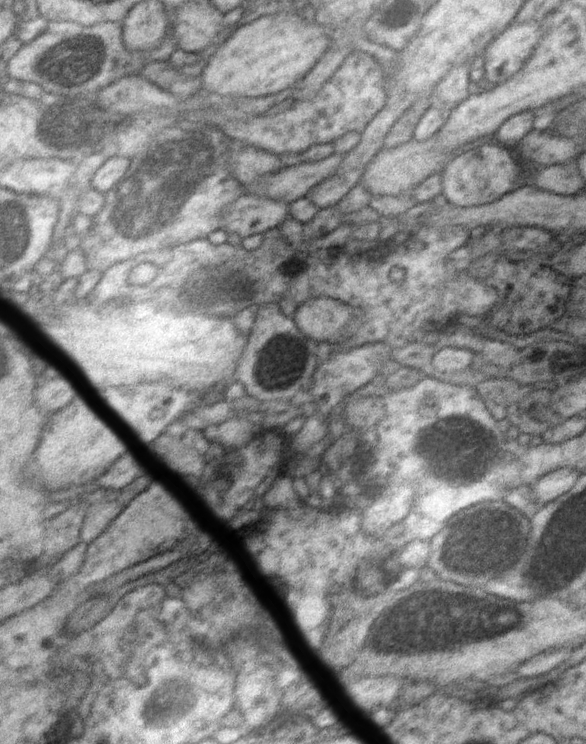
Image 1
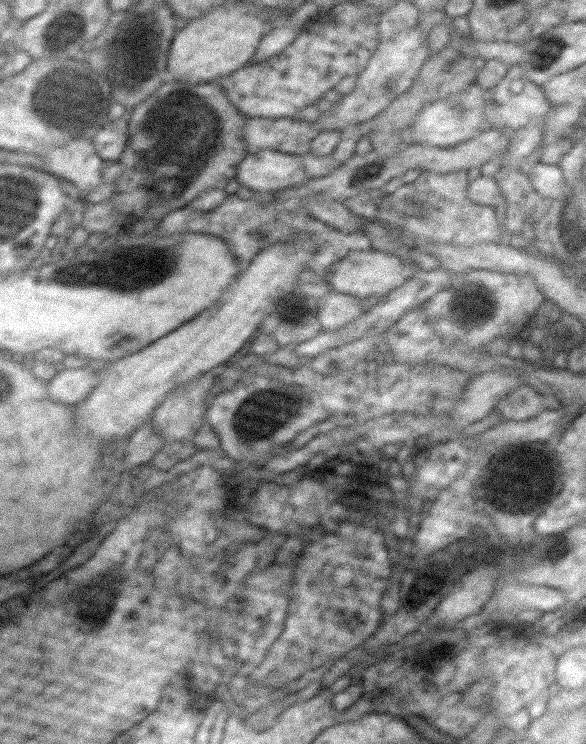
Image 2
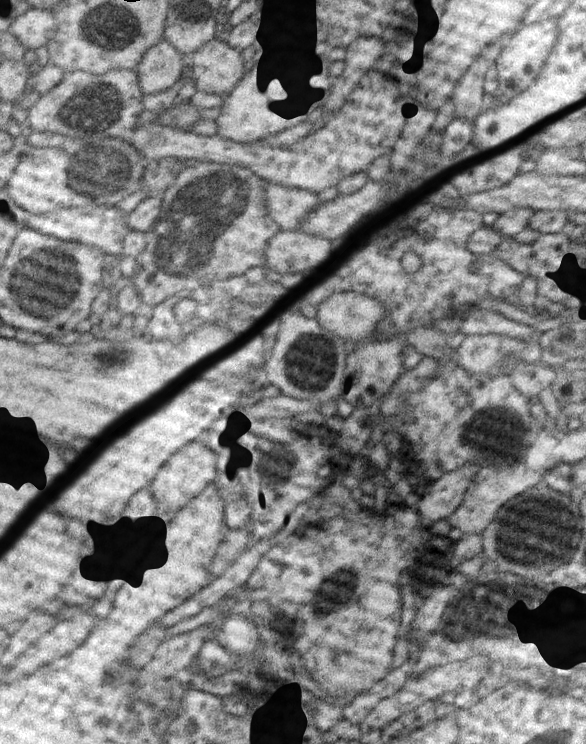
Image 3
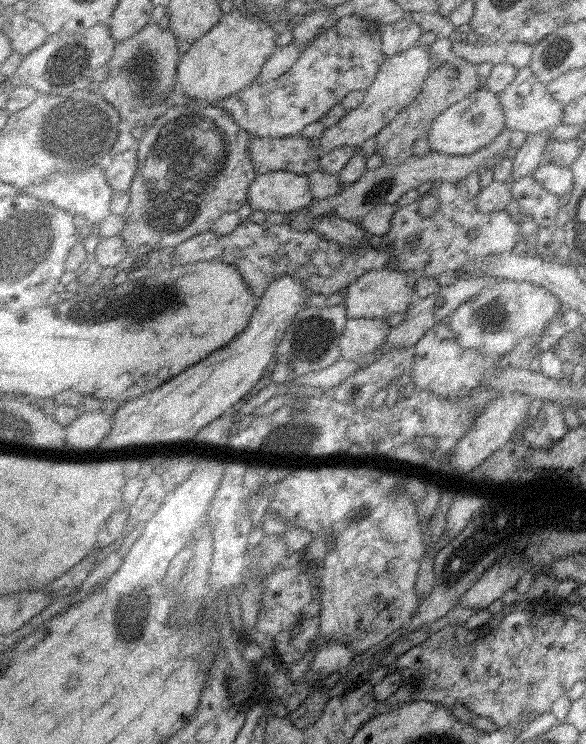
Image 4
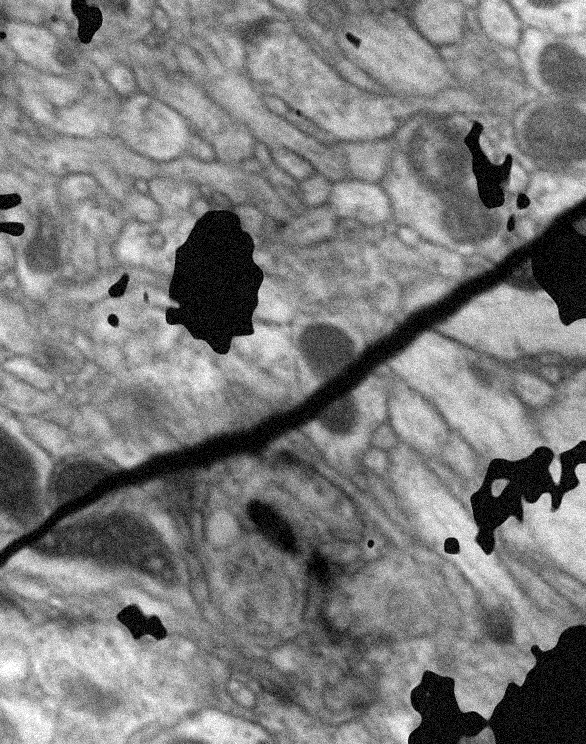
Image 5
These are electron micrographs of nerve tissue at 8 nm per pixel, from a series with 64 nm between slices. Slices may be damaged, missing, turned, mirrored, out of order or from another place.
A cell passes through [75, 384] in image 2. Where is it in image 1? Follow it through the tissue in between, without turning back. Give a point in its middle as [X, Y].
[52, 397]

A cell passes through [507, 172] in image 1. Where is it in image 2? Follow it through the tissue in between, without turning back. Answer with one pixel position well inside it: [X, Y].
[445, 124]

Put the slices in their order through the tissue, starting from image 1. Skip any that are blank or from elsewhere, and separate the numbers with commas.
1, 3, 5, 4, 2

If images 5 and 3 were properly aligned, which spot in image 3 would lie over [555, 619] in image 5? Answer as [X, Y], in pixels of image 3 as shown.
[54, 657]

